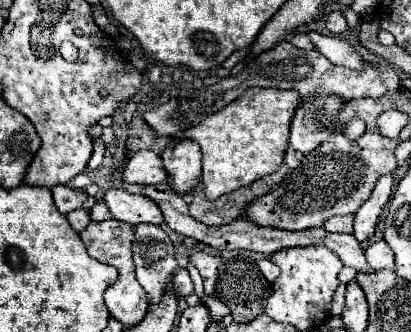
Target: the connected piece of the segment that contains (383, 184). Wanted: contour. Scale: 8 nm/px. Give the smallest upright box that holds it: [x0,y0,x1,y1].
[354,174,394,242]

